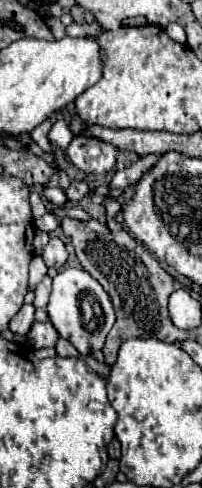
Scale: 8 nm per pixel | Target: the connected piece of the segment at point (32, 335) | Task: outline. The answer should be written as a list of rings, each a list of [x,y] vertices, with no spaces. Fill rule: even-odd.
[[[35,322],[27,334],[27,342],[33,348],[51,348],[59,340],[59,332],[51,322]]]

